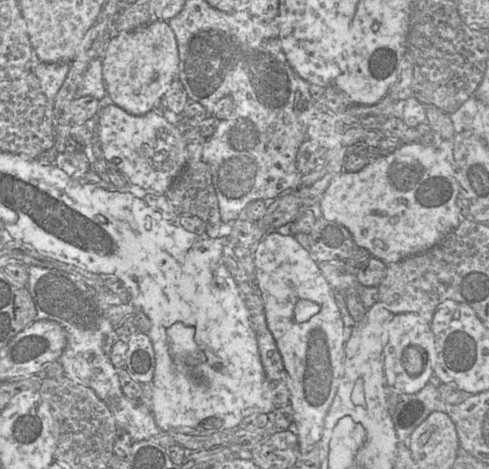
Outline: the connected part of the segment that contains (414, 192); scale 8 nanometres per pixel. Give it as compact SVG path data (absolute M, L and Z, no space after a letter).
M418 142L404 143L393 153L379 156L376 160L368 162L364 168L357 172L347 172L344 170L338 174L330 182L319 202L320 216L328 221L334 221L343 225L351 233L357 247L367 249L373 257L380 259L386 265L392 265L410 256L432 249L458 227L462 220L456 205L460 189L454 168L454 160L453 163L447 160L444 153L433 145L424 146Z

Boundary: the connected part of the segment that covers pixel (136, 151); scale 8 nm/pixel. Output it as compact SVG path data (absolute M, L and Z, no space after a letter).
M109 103L98 113L98 136L103 158L107 163L113 164L124 175L128 184L140 186L146 191L165 194L187 164L187 148L182 133L154 110L144 115L133 115L114 103Z

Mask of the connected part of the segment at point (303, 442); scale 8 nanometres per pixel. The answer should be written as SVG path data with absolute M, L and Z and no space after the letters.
M289 228L270 231L255 246L254 281L261 293L268 329L276 342L288 378L290 405L298 429L300 453L320 444L324 420L343 375L345 355L344 323L333 288L319 269L318 262L289 234Z

